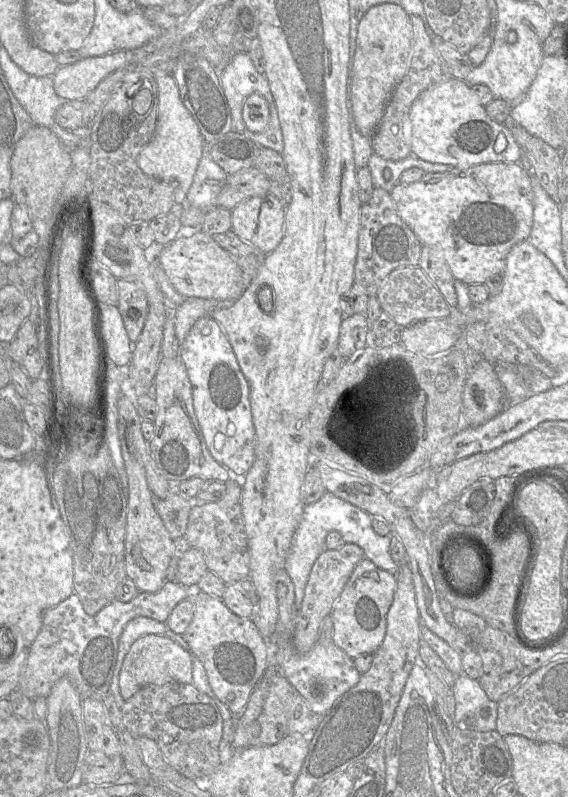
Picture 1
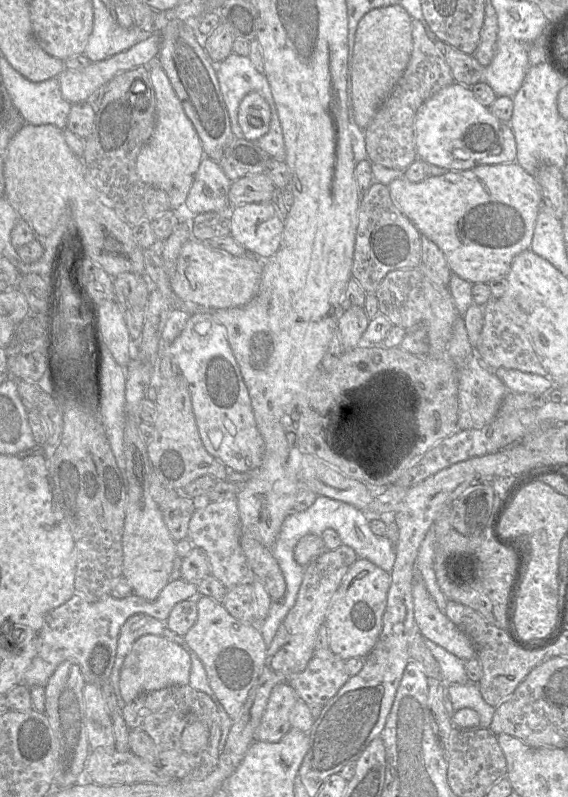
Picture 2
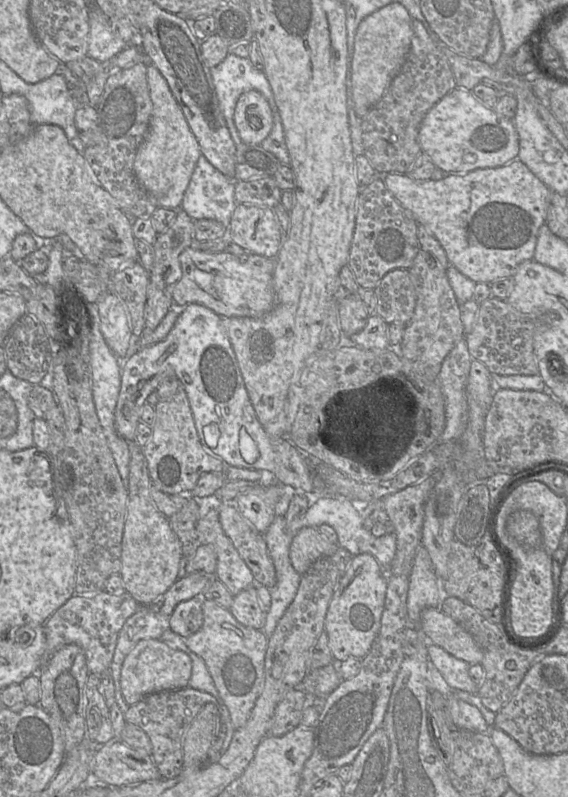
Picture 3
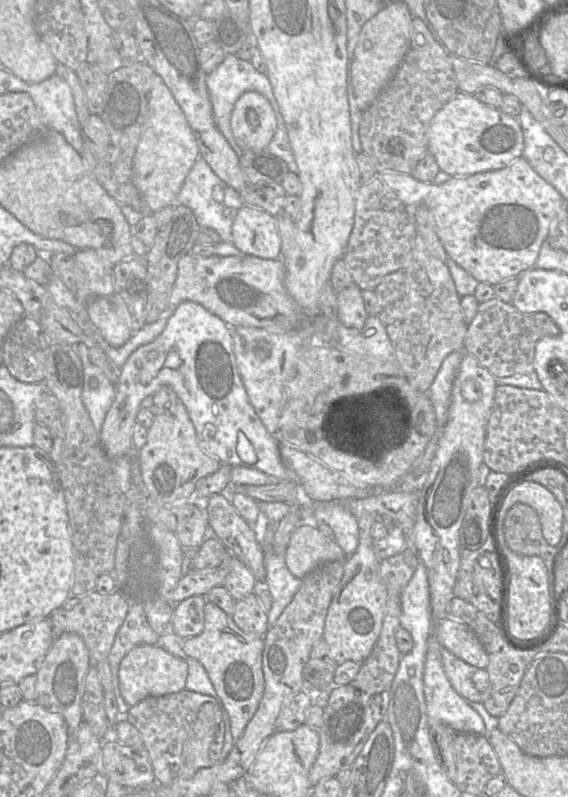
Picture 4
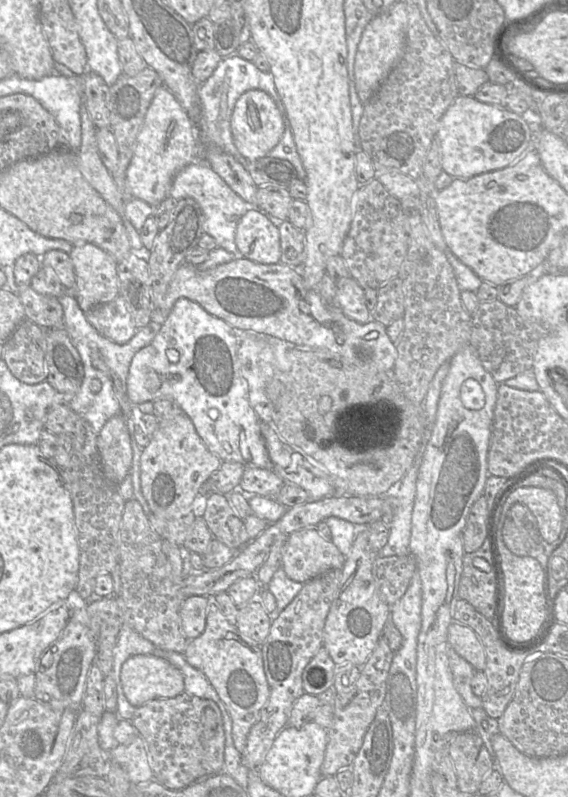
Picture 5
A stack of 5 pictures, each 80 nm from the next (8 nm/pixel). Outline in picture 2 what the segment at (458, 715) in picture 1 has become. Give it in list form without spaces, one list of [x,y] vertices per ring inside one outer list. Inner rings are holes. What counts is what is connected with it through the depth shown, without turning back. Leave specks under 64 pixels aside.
[[[449,684],[446,696],[451,700],[454,711],[471,708],[479,714],[479,727],[490,728],[496,709],[486,703],[477,684]]]

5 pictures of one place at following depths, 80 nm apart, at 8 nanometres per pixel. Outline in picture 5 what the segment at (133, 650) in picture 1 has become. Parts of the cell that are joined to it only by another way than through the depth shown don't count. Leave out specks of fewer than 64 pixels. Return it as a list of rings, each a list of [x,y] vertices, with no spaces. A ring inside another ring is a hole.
[[[133,655],[121,668],[121,683],[129,703],[139,707],[159,698],[174,698],[184,692],[182,672],[154,655]]]

